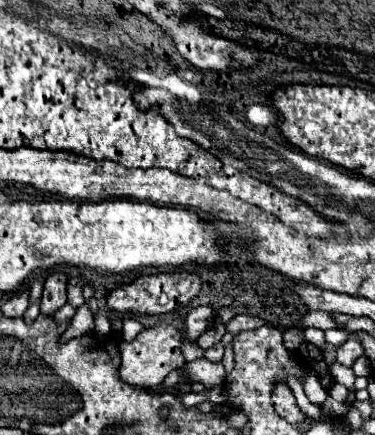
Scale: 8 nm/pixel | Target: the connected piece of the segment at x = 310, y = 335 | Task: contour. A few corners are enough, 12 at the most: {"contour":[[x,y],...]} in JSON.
{"contour":[[304,329],[304,341],[324,347],[324,333],[320,329]]}

